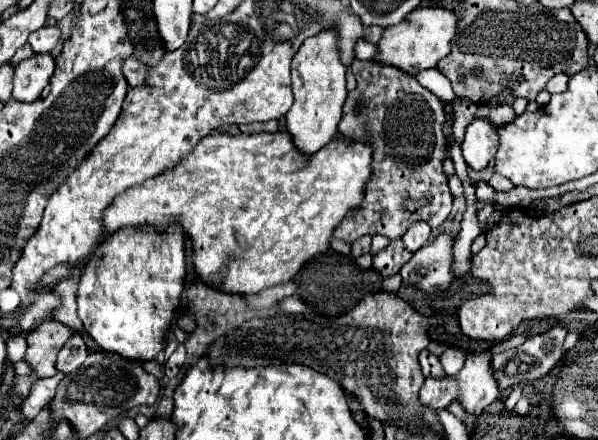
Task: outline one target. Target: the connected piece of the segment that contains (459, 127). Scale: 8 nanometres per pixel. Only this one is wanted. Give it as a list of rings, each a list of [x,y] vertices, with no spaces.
[[[455,99],[453,101],[453,109],[455,109],[455,123],[453,123],[453,135],[457,139],[457,143],[463,141],[463,135],[465,135],[465,129],[467,125],[475,119],[475,113],[479,111],[479,105],[467,101],[467,99]]]

